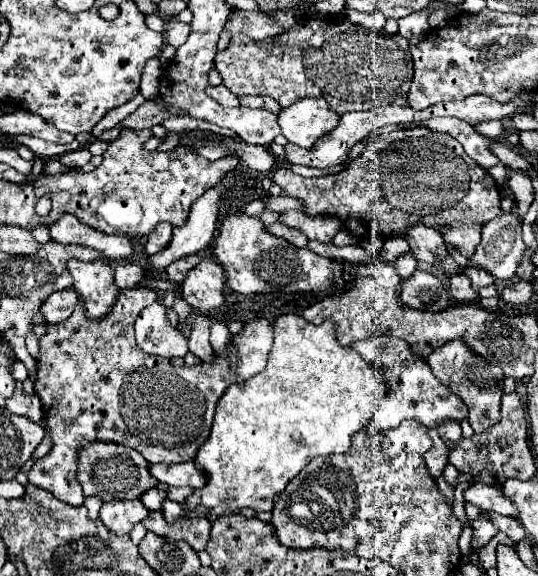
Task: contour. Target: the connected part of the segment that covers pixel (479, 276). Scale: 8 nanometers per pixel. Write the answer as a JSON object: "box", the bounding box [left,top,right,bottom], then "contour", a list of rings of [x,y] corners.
{"box":[466,267,494,291],"contour":[[[468,267],[466,275],[472,281],[474,291],[478,291],[478,289],[488,287],[488,285],[494,283],[494,277],[490,277],[490,273],[486,273],[486,269],[480,269],[480,267]]]}

